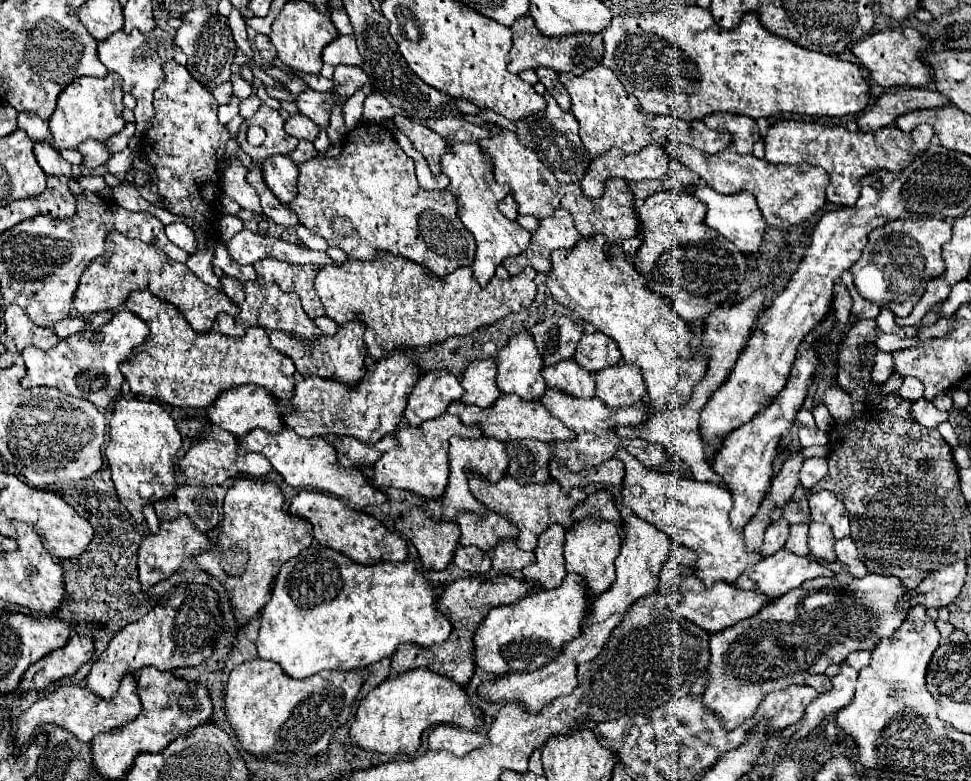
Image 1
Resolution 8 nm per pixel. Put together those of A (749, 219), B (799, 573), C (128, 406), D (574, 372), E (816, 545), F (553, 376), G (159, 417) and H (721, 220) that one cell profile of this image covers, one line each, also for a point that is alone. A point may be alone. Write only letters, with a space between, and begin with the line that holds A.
A H
B
C G
D F
E

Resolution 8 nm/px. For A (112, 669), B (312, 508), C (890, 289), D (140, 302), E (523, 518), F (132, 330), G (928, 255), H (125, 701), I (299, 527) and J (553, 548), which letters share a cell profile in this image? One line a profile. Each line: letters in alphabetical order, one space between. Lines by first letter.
A
B
C G
D
E
F
H
I
J

